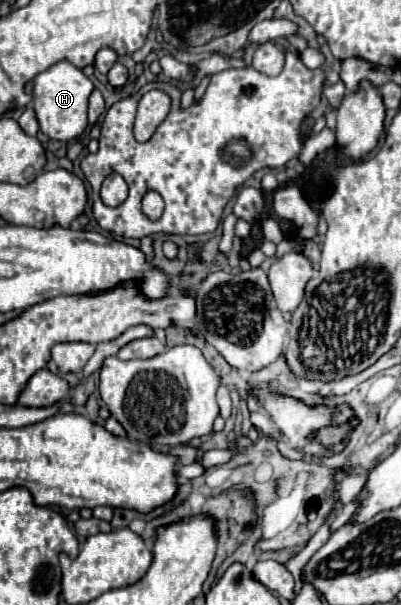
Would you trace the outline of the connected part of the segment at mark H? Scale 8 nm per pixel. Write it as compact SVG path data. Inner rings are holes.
M59 61L51 69L35 75L27 87L29 95L33 97L33 109L39 119L41 131L55 141L71 141L77 139L87 127L87 105L89 95L93 93L93 83L89 77L83 75L81 69L71 65L69 61Z

